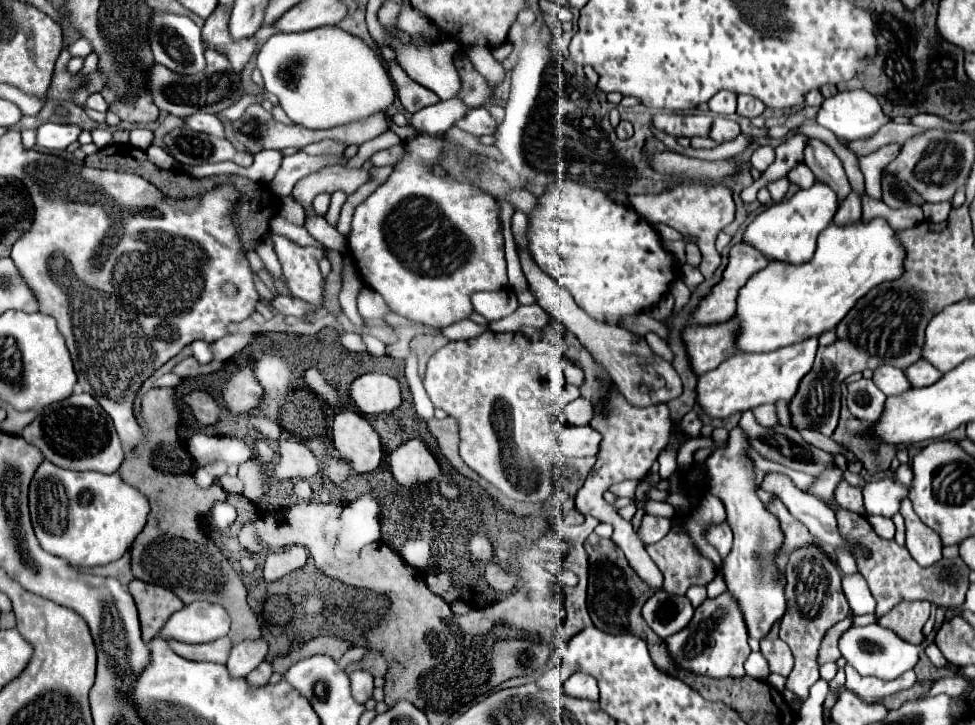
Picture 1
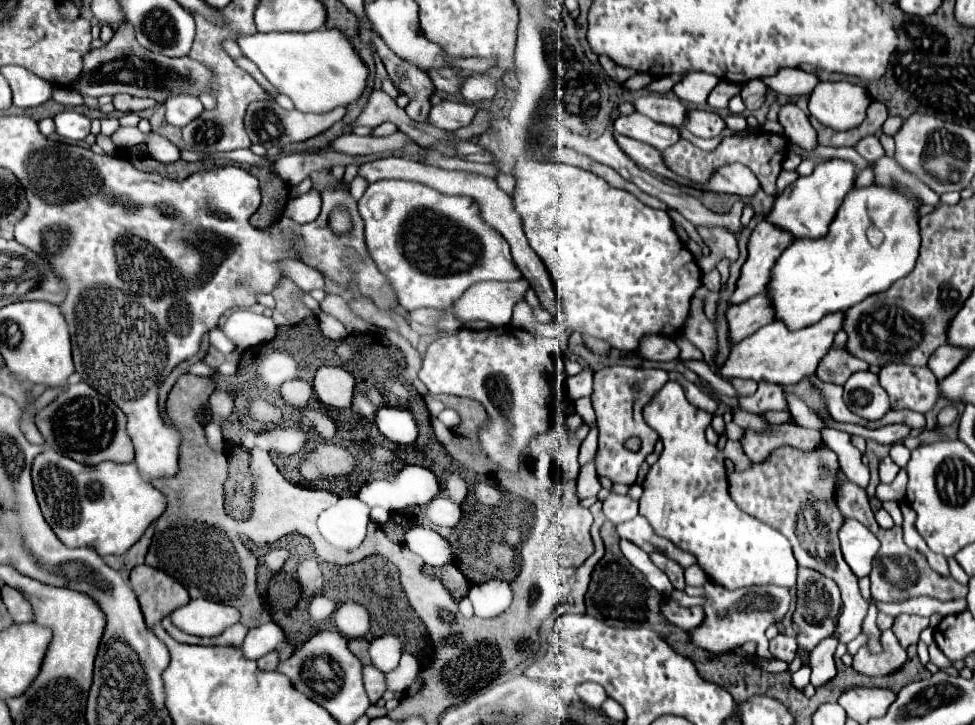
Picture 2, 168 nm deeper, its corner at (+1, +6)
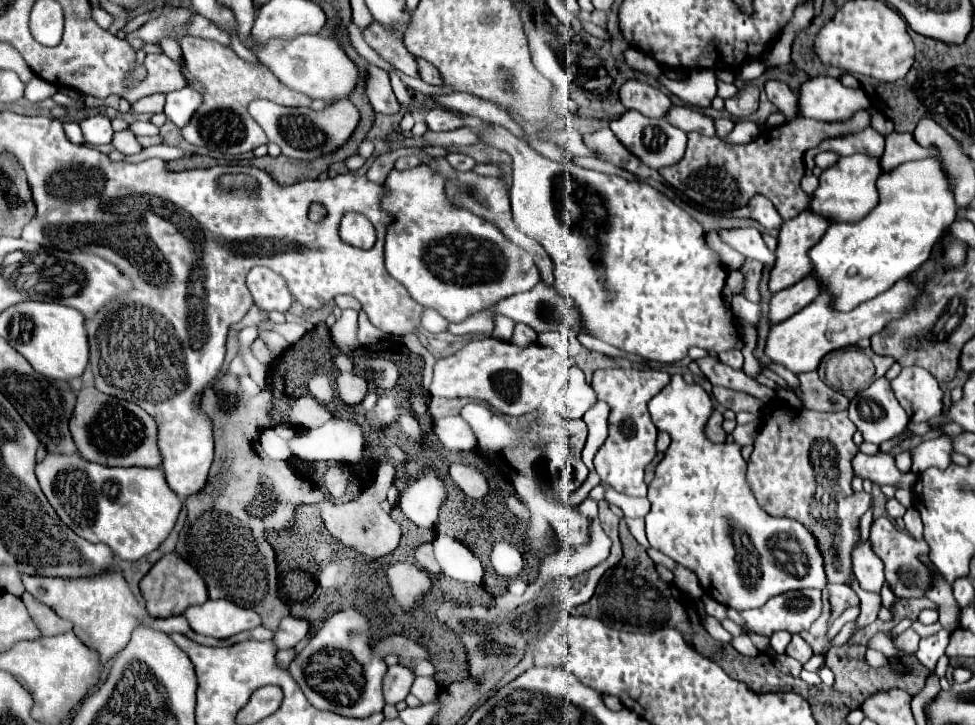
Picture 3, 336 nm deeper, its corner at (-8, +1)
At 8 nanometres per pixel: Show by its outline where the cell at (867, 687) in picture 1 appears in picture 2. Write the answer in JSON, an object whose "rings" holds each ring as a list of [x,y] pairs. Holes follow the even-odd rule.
{"rings":[[[892,630],[882,632],[882,644],[882,654],[870,654],[866,648],[860,648],[854,656],[852,668],[864,676],[890,676],[892,672],[898,672],[908,660],[906,650],[898,644]]]}

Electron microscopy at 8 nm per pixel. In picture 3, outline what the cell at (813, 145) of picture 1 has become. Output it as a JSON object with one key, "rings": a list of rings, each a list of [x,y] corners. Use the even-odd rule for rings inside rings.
{"rings":[[[775,79],[765,81],[765,93],[767,93],[767,99],[771,99],[773,105],[785,113],[787,121],[791,121],[799,115],[797,95],[783,81],[775,81]]]}

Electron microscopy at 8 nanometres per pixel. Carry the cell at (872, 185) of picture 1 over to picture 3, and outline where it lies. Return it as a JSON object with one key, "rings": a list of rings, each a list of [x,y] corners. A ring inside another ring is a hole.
{"rings":[[[865,127],[857,133],[845,135],[845,137],[831,137],[829,141],[823,141],[817,151],[831,151],[835,155],[853,155],[853,153],[869,153],[875,157],[881,157],[883,153],[883,135],[879,135],[875,129]]]}

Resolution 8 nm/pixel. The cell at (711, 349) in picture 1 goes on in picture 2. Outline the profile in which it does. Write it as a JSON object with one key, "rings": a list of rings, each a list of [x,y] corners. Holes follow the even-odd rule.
{"rings":[[[764,294],[754,296],[742,304],[730,306],[726,312],[728,320],[728,338],[730,346],[738,344],[764,324],[770,324],[774,320],[774,310]]]}

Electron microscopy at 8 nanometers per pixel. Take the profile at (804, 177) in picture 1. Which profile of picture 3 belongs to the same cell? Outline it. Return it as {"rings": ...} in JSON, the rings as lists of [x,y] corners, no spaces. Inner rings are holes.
{"rings":[[[925,157],[917,161],[907,161],[897,165],[893,171],[883,173],[877,181],[879,189],[879,205],[855,223],[833,223],[823,239],[809,251],[813,261],[813,273],[821,281],[821,289],[825,293],[833,293],[833,307],[839,311],[851,311],[859,303],[869,301],[889,287],[893,287],[899,279],[917,271],[931,255],[933,245],[943,237],[951,223],[957,217],[957,205],[951,191],[949,175],[941,165],[941,157]]]}

